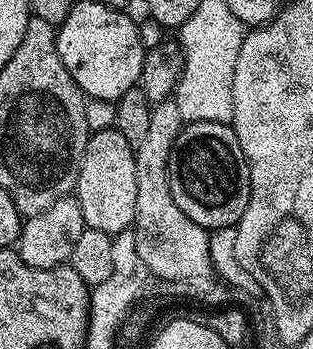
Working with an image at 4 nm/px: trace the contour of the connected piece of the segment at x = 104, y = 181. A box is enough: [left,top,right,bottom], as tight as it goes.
[74,126,138,236]

